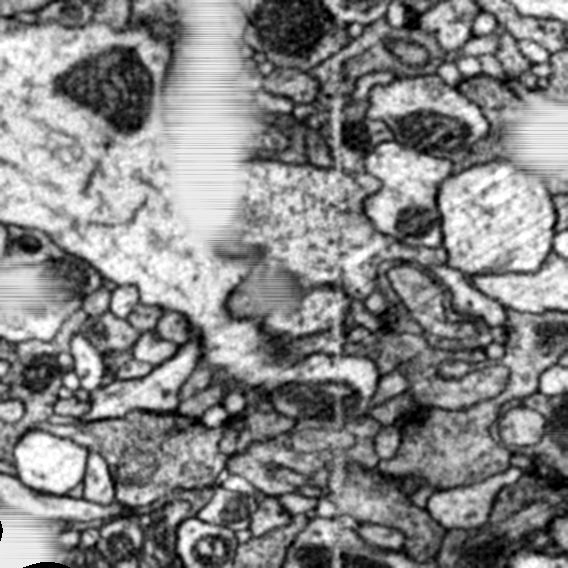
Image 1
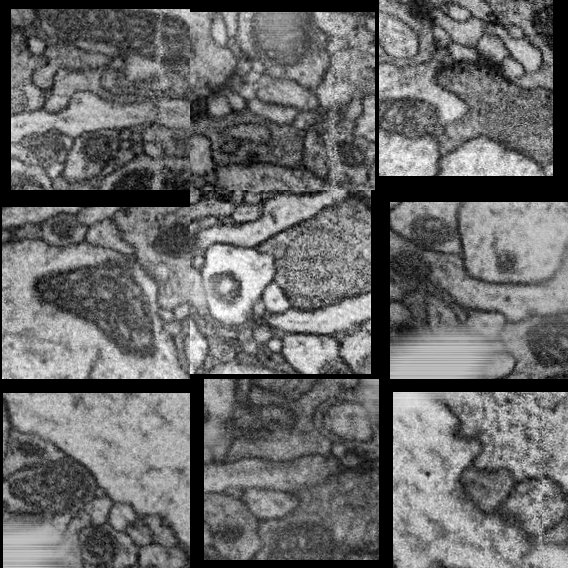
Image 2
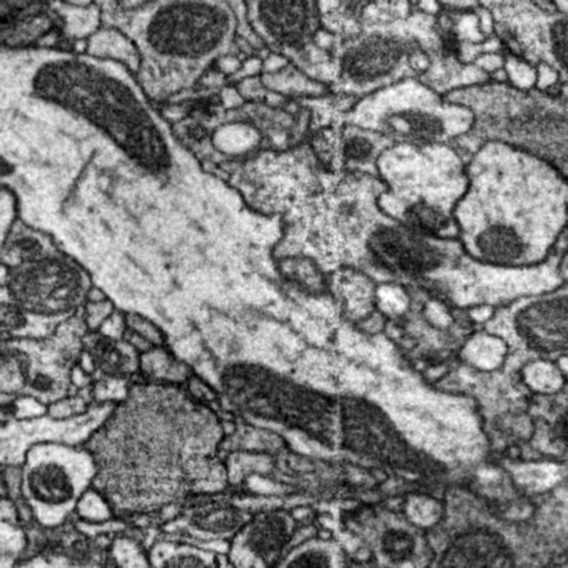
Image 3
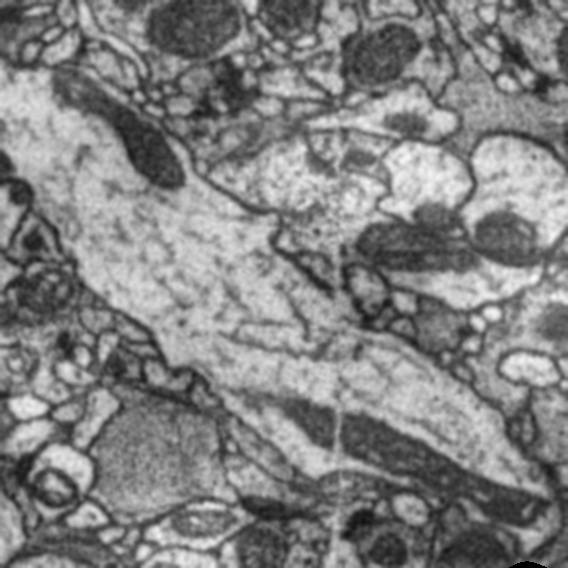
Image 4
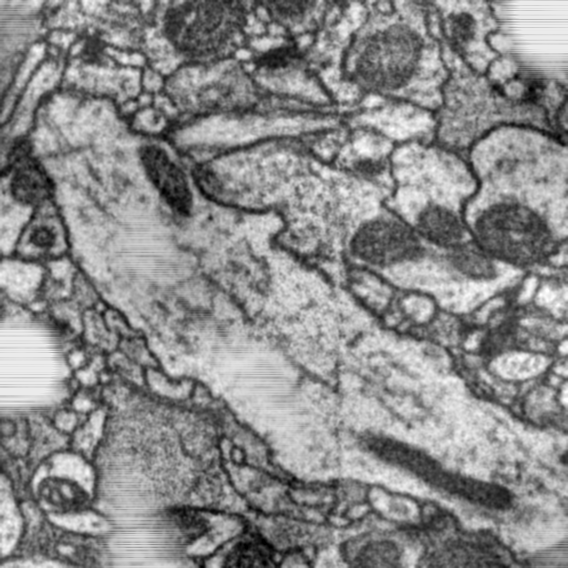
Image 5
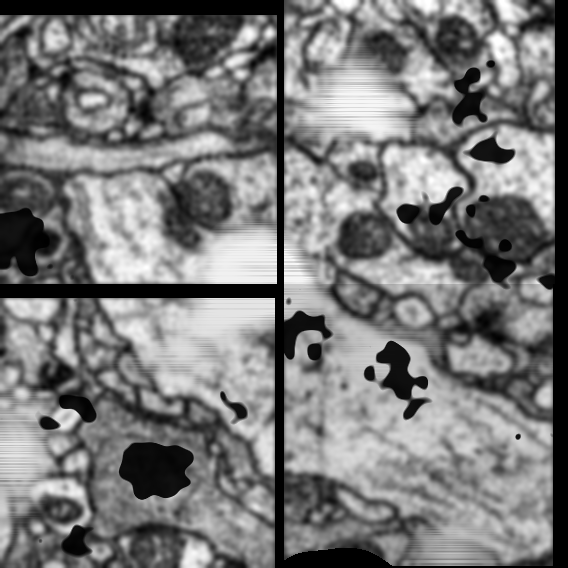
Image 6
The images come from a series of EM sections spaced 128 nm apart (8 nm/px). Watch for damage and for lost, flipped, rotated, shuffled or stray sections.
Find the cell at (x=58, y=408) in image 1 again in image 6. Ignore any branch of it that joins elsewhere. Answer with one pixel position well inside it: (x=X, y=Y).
(x=59, y=446)

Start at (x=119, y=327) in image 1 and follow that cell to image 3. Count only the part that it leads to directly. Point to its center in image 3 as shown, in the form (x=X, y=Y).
(x=117, y=359)

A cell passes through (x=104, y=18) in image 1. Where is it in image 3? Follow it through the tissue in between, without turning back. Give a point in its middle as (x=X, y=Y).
(x=106, y=43)

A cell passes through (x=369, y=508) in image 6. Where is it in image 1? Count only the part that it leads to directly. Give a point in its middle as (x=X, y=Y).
(x=466, y=507)

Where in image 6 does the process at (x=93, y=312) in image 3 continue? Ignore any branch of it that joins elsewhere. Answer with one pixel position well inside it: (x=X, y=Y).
(x=97, y=357)

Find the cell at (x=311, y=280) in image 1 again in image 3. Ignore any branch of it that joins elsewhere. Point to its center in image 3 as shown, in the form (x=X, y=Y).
(x=333, y=217)

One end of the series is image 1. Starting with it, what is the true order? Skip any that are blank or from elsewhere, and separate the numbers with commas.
1, 2, 3, 4, 5, 6

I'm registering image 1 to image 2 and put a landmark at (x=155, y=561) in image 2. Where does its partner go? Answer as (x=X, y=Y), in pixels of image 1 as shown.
(x=153, y=358)

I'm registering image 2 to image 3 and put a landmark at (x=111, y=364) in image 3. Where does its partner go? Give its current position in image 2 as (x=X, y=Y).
(x=113, y=567)

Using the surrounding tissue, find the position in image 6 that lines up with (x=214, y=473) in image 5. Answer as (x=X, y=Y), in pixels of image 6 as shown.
(x=205, y=487)

